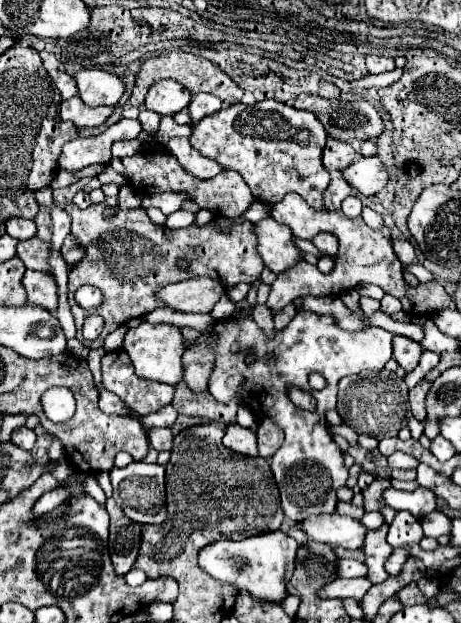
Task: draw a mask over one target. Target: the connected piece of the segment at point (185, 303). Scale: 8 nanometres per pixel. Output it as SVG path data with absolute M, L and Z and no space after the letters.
M193 277L187 281L179 281L167 285L157 293L157 299L167 307L185 313L211 313L213 305L221 299L227 289L211 277Z

